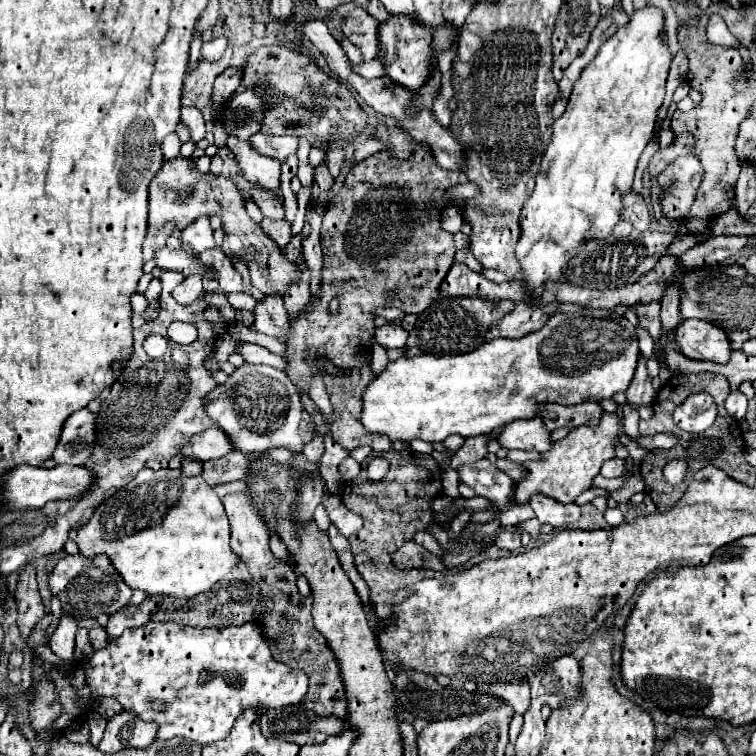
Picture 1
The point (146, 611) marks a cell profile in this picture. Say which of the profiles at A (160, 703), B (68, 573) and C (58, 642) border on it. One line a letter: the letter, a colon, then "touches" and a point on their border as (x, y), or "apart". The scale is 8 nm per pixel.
A: touches (129, 629)
B: touches (117, 610)
C: apart

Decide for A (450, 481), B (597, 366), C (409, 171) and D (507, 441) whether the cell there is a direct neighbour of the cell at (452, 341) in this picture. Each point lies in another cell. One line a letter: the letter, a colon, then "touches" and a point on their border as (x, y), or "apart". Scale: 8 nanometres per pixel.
A: apart
B: touches (447, 354)
C: touches (428, 305)
D: apart

